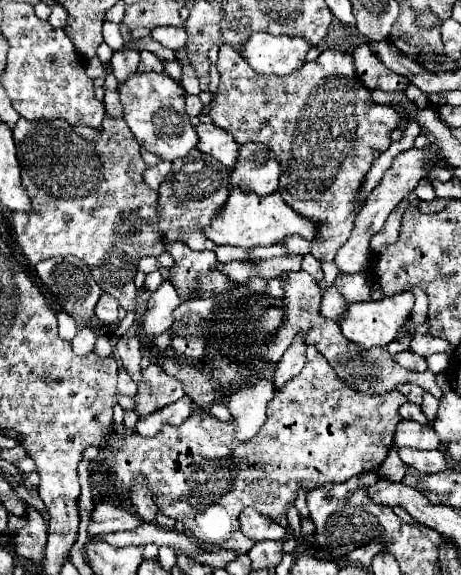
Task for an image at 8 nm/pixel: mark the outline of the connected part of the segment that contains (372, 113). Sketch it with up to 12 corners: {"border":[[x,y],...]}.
{"border":[[230,45],[212,123],[262,141],[278,191],[322,221],[288,255],[332,261],[400,113],[350,49],[256,73]]}

